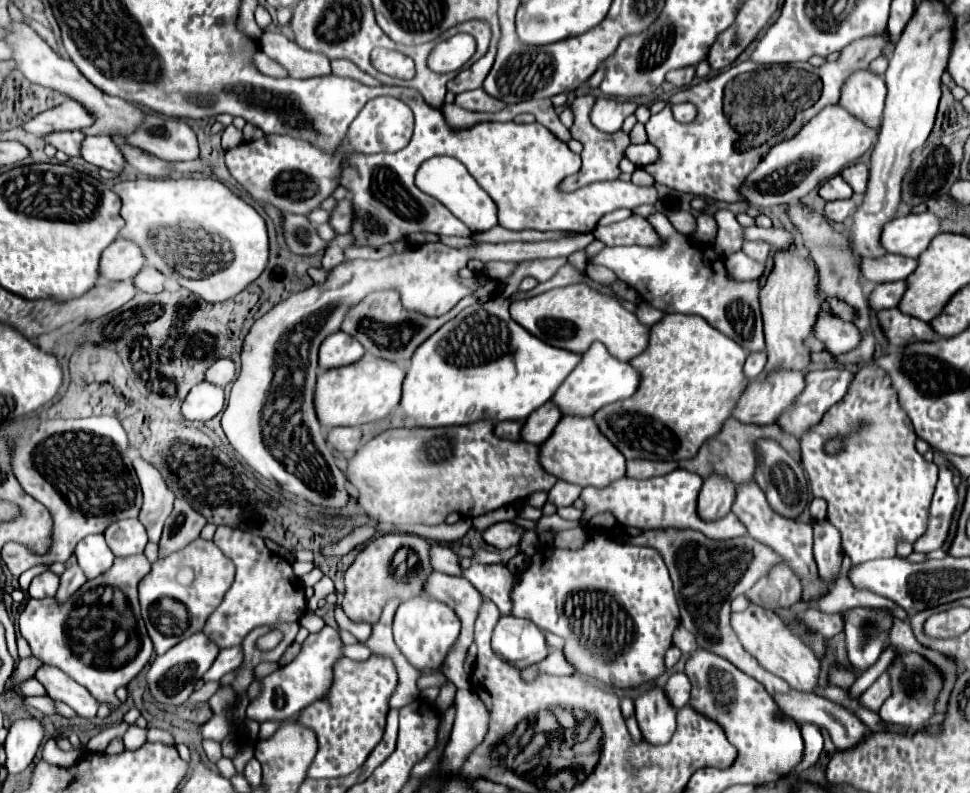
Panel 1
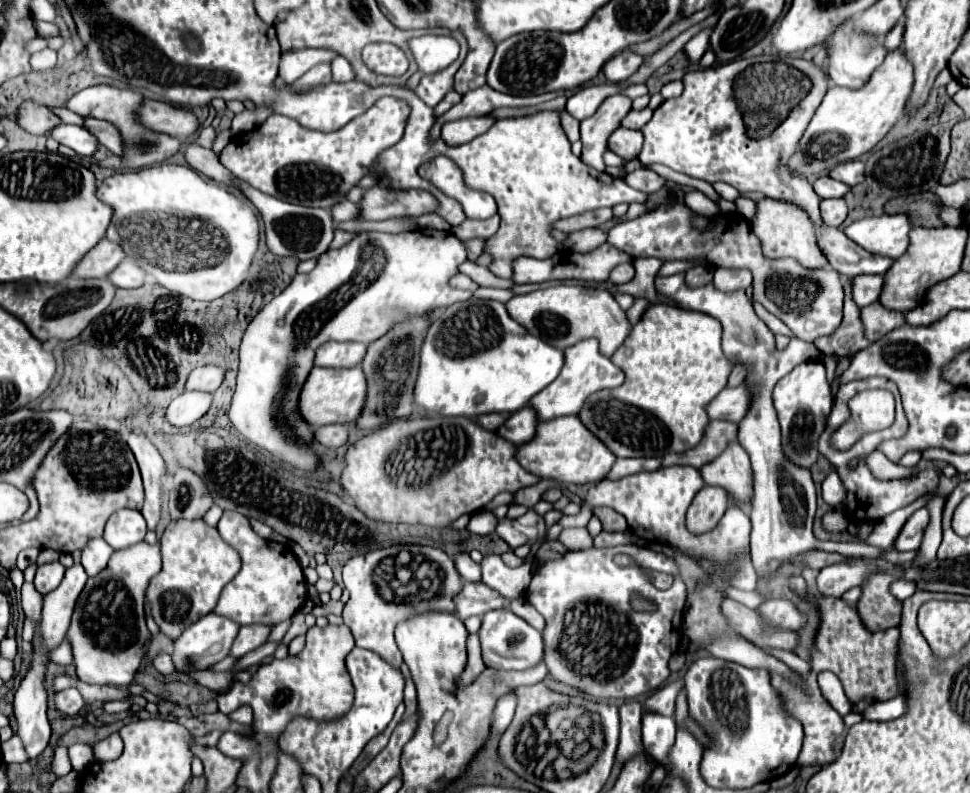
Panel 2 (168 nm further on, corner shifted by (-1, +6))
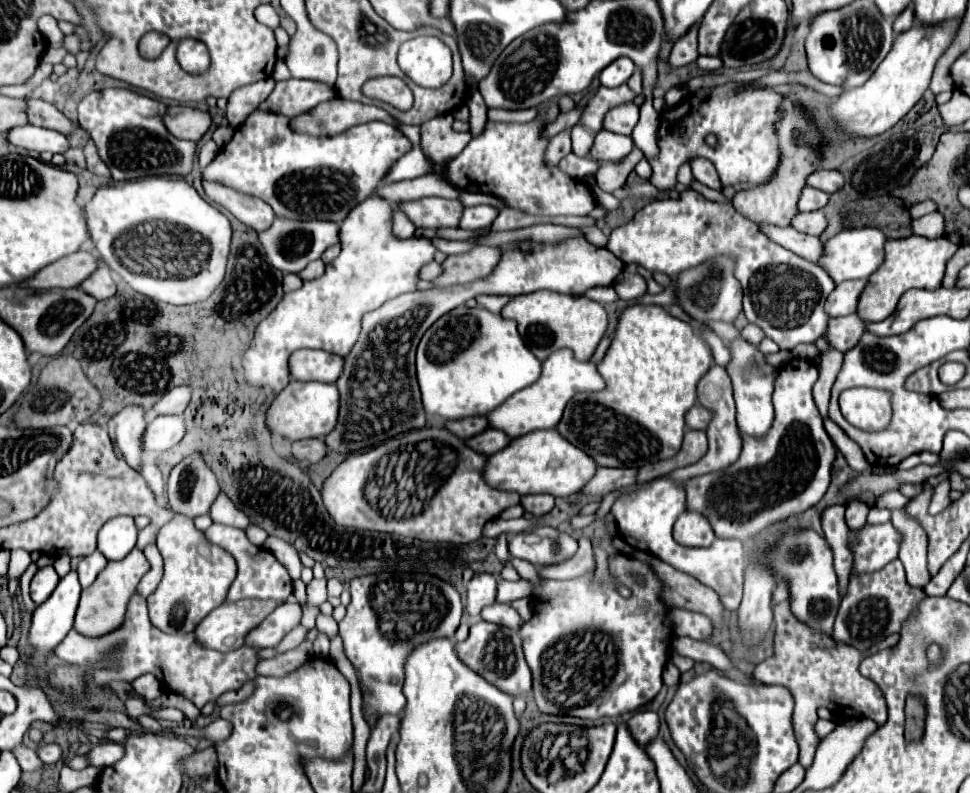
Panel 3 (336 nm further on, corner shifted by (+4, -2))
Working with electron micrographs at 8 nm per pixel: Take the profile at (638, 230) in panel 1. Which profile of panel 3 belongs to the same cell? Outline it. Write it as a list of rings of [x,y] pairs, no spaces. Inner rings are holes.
[[[694,189],[684,191],[678,201],[662,199],[662,201],[652,201],[646,207],[642,207],[634,215],[632,221],[628,221],[626,225],[620,225],[612,231],[606,249],[610,249],[624,263],[636,263],[636,265],[642,265],[650,273],[660,271],[670,277],[676,277],[686,269],[702,265],[704,261],[710,261],[716,255],[726,255],[734,261],[738,281],[744,287],[746,319],[750,323],[756,323],[766,333],[766,337],[770,337],[772,341],[776,341],[780,345],[780,349],[790,351],[798,343],[814,343],[818,337],[822,337],[826,333],[830,317],[824,311],[824,305],[826,305],[828,295],[836,287],[832,277],[828,277],[828,273],[822,267],[794,255],[792,251],[784,249],[784,247],[776,245],[774,241],[770,241],[768,237],[764,237],[764,233],[760,233],[760,229],[756,229],[756,225],[752,221],[748,221],[740,213],[736,213],[736,209],[730,203],[720,205],[720,203],[708,201]]]

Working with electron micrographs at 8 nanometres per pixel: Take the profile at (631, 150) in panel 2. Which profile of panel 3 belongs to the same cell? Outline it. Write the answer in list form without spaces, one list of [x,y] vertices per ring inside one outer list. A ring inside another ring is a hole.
[[[602,129],[594,139],[590,155],[598,161],[620,161],[632,151],[632,147],[634,147],[632,137],[616,135],[616,133]]]

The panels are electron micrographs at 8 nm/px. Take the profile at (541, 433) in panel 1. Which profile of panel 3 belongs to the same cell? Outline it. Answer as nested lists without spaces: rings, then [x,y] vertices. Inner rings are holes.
[[[486,429],[484,433],[472,437],[466,441],[468,447],[480,451],[480,453],[486,453],[486,455],[494,455],[498,451],[502,451],[504,447],[508,447],[512,439],[504,433],[504,431],[498,431],[498,429]]]

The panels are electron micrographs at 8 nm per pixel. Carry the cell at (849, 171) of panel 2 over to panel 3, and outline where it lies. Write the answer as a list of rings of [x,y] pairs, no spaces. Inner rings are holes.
[[[816,171],[808,177],[808,185],[826,193],[836,193],[840,185],[844,185],[844,177],[840,177],[840,171]]]

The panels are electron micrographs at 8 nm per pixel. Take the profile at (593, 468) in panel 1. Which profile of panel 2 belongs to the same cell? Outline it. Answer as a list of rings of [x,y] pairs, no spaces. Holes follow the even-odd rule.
[[[577,415],[539,423],[535,437],[529,443],[519,445],[515,455],[523,469],[537,475],[539,479],[555,479],[559,483],[575,485],[597,483],[605,479],[615,461],[613,453],[609,453],[609,449],[605,449],[605,445],[601,445],[601,441],[597,441],[593,433],[581,425],[581,421],[577,421]]]

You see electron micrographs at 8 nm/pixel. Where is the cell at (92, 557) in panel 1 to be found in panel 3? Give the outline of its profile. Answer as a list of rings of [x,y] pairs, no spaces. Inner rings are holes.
[[[94,551],[86,557],[80,559],[78,563],[78,575],[80,575],[80,585],[82,587],[90,587],[94,583],[94,579],[98,577],[98,573],[106,567],[106,557],[100,551]]]

